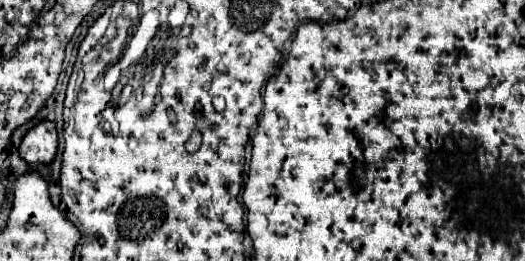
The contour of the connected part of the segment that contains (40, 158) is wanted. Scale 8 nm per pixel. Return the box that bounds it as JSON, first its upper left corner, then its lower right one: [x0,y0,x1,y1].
[19,121,59,165]

